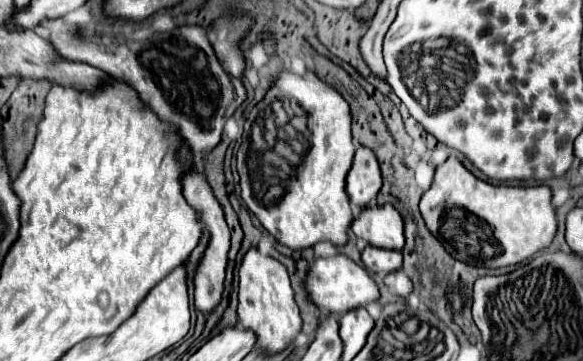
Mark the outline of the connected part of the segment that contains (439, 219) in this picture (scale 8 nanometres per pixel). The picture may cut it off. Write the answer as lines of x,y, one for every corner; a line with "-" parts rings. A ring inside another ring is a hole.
455,156
437,166
433,184
423,194
419,208
429,232
455,260
469,266
503,268
521,264
547,248
557,232
555,208
547,186
493,186
475,178

